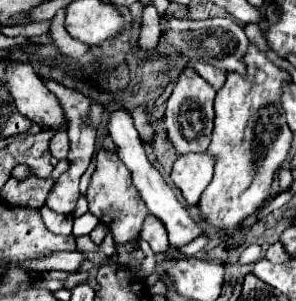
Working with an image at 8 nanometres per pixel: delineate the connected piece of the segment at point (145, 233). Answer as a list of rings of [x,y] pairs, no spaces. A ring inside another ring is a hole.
[[[146,215],[140,237],[144,241],[148,241],[152,251],[156,251],[156,253],[166,253],[168,251],[168,233],[166,233],[166,229],[164,229],[164,225],[158,217]]]

